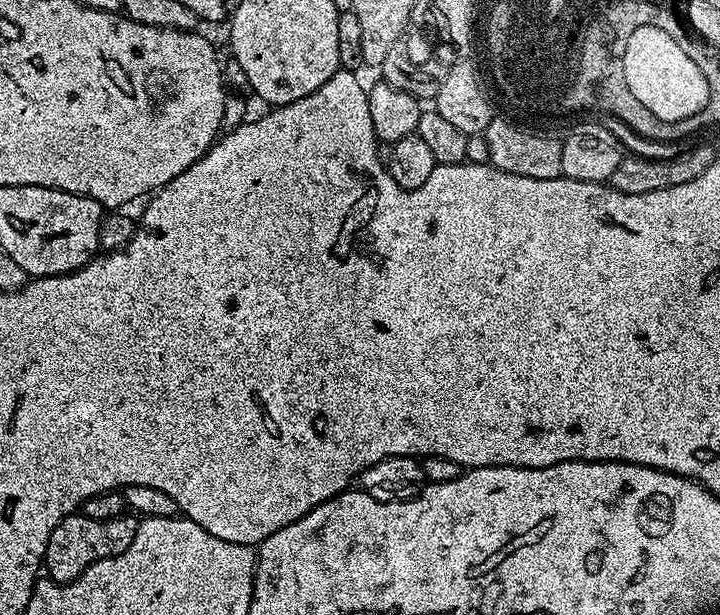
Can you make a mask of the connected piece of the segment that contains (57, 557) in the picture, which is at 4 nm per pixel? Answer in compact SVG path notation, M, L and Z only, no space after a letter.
M82 514L67 516L65 520L58 522L58 526L54 526L50 542L46 546L42 568L47 579L56 584L68 584L72 580L77 580L94 562L122 554L122 550L126 550L126 546L134 542L134 534L139 525L140 520L132 514L109 520L95 520Z

